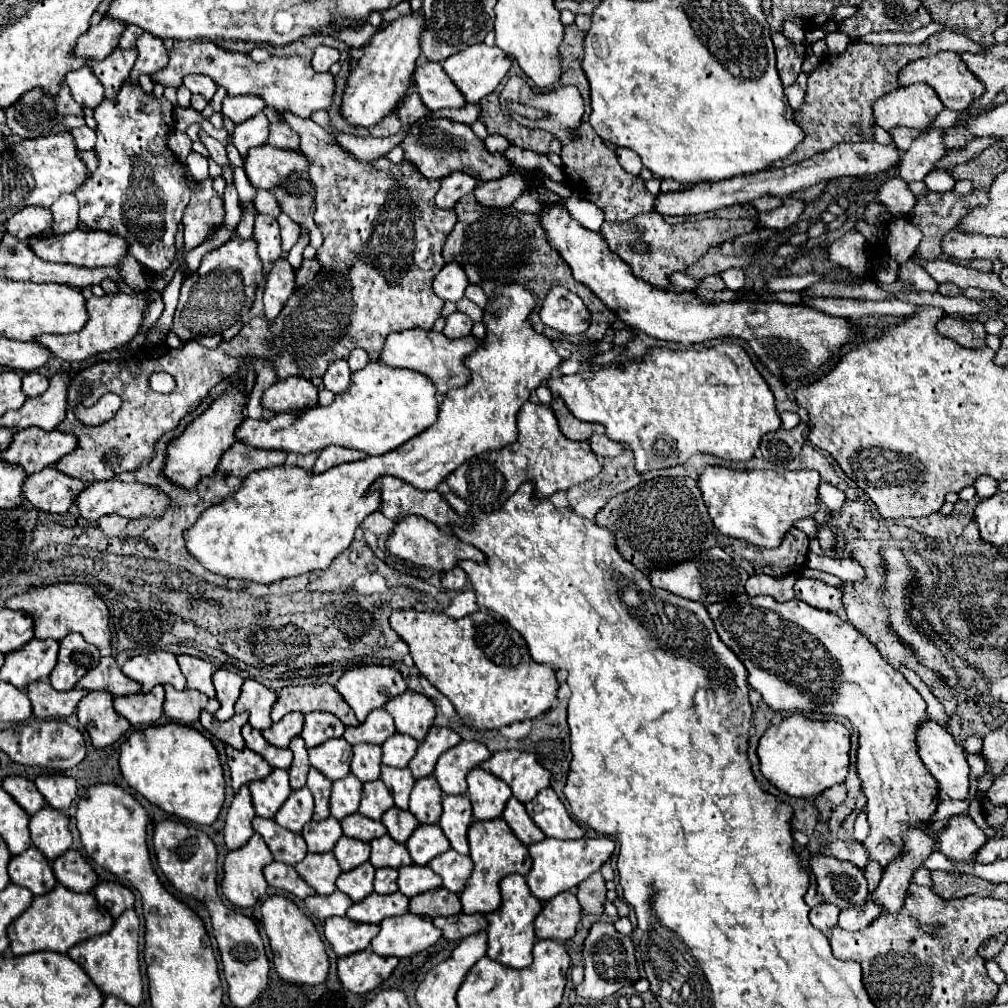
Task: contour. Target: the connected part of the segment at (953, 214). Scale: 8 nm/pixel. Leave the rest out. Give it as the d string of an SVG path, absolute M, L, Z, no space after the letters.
M974 190L974 194L970 194L970 196L958 196L954 192L946 192L946 194L926 192L924 196L916 196L916 206L910 210L906 220L914 222L920 228L920 232L924 234L924 238L920 240L920 246L918 246L918 254L926 260L944 260L940 240L946 234L946 230L952 230L960 222L960 218L964 218L976 206L984 206L984 204L988 204L988 194L980 192L980 190Z

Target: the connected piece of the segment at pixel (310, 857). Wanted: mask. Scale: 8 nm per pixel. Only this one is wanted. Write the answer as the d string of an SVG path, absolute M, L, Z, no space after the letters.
M332 852L326 854L306 854L306 858L296 864L300 878L316 890L316 894L328 896L336 890L336 878L340 876L340 866Z

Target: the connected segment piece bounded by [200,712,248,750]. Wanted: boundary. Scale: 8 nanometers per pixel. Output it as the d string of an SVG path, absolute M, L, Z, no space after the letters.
M204 712L200 714L200 724L204 730L208 730L210 734L214 734L220 742L236 748L236 750L242 750L244 748L244 738L240 734L240 728L248 722L248 714L242 712L242 714L234 714L230 720L226 722L220 722L216 720L212 714Z

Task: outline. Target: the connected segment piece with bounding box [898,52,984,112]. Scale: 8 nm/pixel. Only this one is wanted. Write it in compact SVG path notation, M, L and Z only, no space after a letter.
M938 52L934 56L906 64L898 72L898 82L900 82L900 86L910 86L910 84L918 84L918 82L932 86L936 90L936 94L940 96L942 104L956 112L964 112L976 98L980 98L984 94L984 84L964 66L964 62L960 62L960 56L956 52Z

